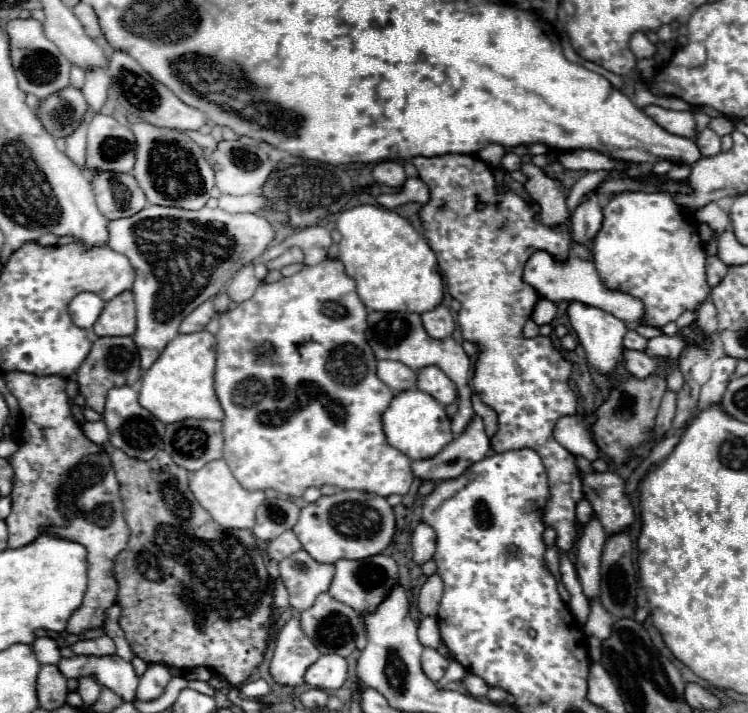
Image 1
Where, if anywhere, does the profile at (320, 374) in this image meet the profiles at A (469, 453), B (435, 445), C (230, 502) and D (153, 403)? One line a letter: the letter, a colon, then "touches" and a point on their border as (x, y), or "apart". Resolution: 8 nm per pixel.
A: touches (411, 469)
B: touches (386, 437)
C: touches (236, 478)
D: touches (219, 403)

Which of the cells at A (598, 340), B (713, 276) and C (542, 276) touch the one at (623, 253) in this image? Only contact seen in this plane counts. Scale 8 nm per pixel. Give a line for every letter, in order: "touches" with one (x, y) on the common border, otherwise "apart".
A: apart
B: touches (706, 275)
C: touches (619, 290)

